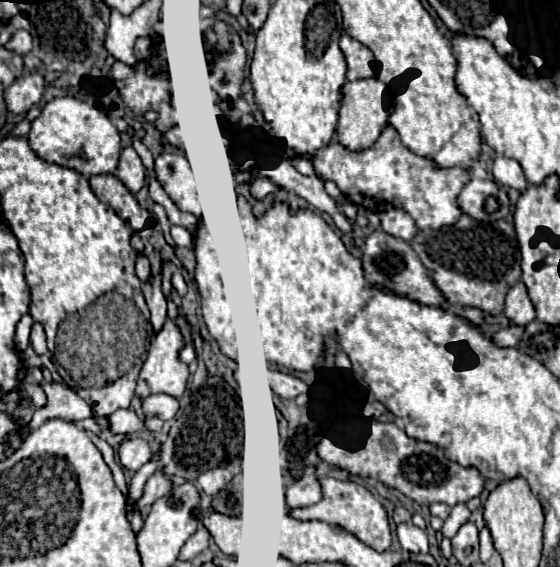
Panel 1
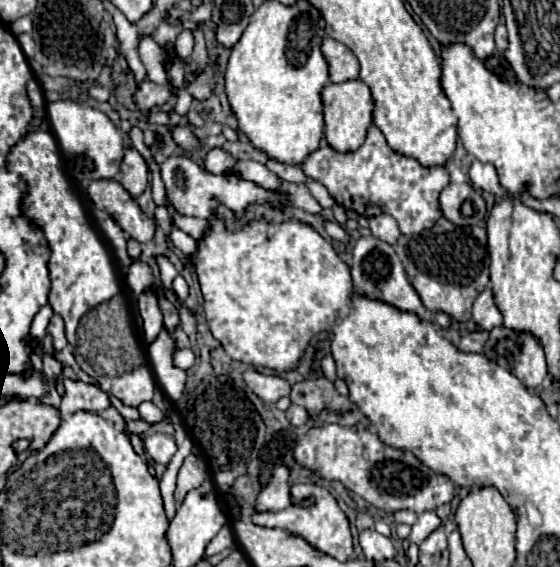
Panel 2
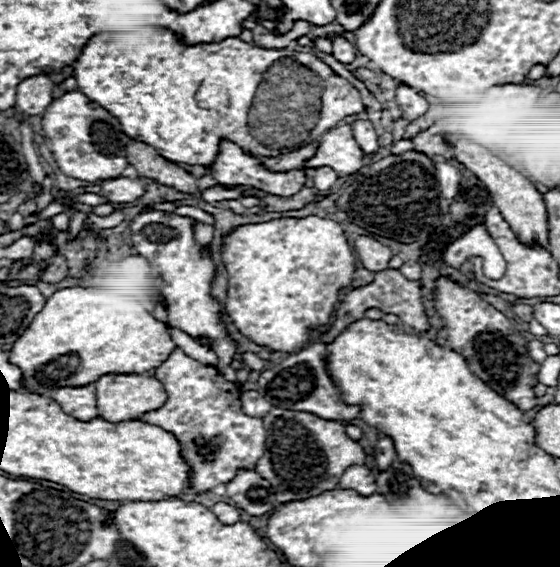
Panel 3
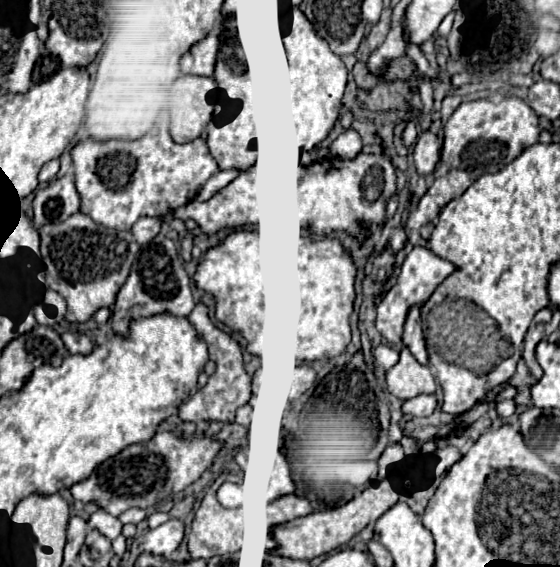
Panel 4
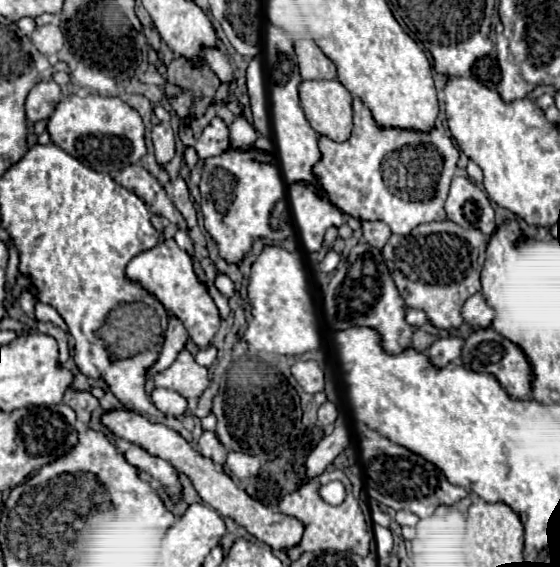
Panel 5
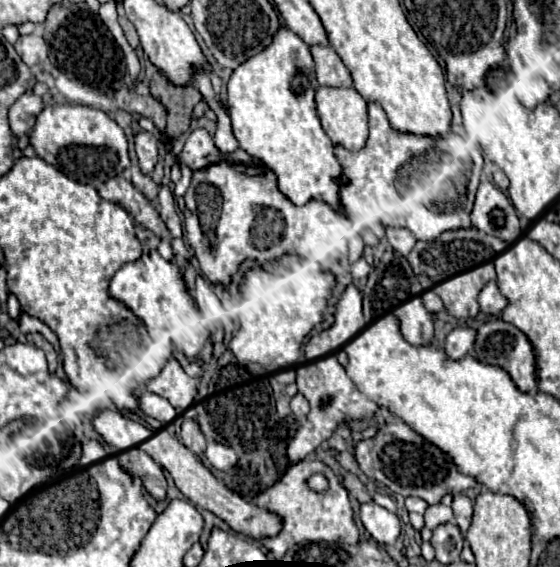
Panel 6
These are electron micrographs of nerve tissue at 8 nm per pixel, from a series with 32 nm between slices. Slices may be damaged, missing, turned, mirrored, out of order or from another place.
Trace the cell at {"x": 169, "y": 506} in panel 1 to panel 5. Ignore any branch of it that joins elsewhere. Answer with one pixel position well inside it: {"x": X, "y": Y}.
{"x": 200, "y": 531}

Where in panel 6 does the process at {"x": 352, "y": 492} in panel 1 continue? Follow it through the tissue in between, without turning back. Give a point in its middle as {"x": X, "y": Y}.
{"x": 329, "y": 517}

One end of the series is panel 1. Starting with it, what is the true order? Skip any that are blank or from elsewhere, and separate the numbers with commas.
1, 2, 3, 4, 5, 6

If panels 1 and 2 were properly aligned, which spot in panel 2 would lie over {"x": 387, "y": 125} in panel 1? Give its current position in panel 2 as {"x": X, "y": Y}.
{"x": 374, "y": 129}

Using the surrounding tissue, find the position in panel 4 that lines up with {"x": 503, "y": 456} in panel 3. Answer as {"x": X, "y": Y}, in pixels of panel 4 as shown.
{"x": 35, "y": 454}

